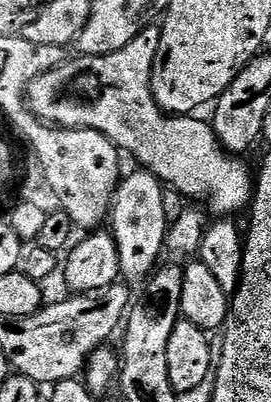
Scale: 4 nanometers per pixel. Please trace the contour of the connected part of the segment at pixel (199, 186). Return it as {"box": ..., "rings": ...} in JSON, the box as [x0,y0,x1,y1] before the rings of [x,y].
{"box":[27,25,255,217],"rings":[[[150,25],[141,32],[140,35],[135,36],[129,44],[123,49],[119,49],[115,53],[110,55],[82,55],[78,54],[77,59],[70,61],[61,62],[58,67],[51,69],[47,73],[43,73],[38,79],[34,79],[29,85],[27,92],[27,105],[29,109],[37,116],[38,119],[44,121],[46,124],[52,125],[54,127],[59,127],[62,129],[84,129],[87,131],[98,131],[107,136],[113,144],[115,144],[118,149],[124,149],[130,151],[135,158],[138,159],[140,166],[144,170],[150,171],[152,175],[156,175],[158,179],[161,180],[162,184],[179,189],[183,194],[193,201],[201,201],[197,199],[206,199],[209,202],[208,210],[214,211],[217,217],[233,217],[236,211],[241,211],[250,206],[253,202],[253,196],[255,194],[255,175],[254,172],[249,172],[249,167],[244,163],[244,158],[238,157],[236,154],[230,153],[221,146],[220,140],[217,139],[217,134],[213,132],[212,126],[208,122],[205,123],[201,117],[190,117],[187,115],[166,115],[164,111],[161,110],[160,105],[155,101],[153,96],[153,80],[151,78],[151,72],[154,63],[157,62],[159,58],[159,52],[161,50],[161,27],[157,25]]]}

